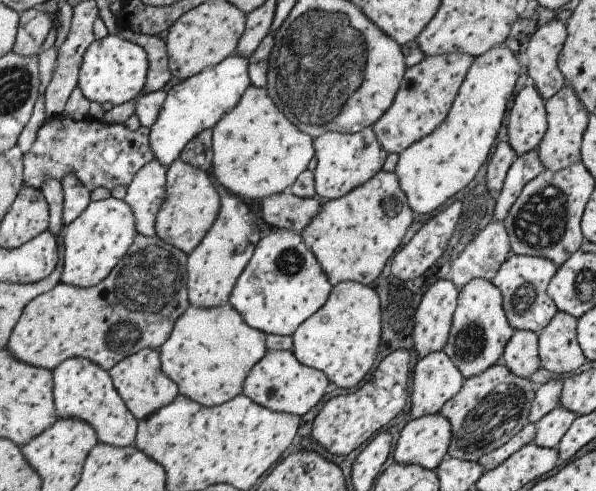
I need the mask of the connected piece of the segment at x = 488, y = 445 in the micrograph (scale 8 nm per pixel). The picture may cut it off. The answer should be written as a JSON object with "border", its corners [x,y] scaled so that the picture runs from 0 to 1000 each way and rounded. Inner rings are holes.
{"border":[[[842,735],[804,764],[780,772],[768,802],[740,831],[755,859],[758,892],[752,931],[802,941],[807,929],[849,904],[888,862],[899,788],[888,772],[866,766]]]}

